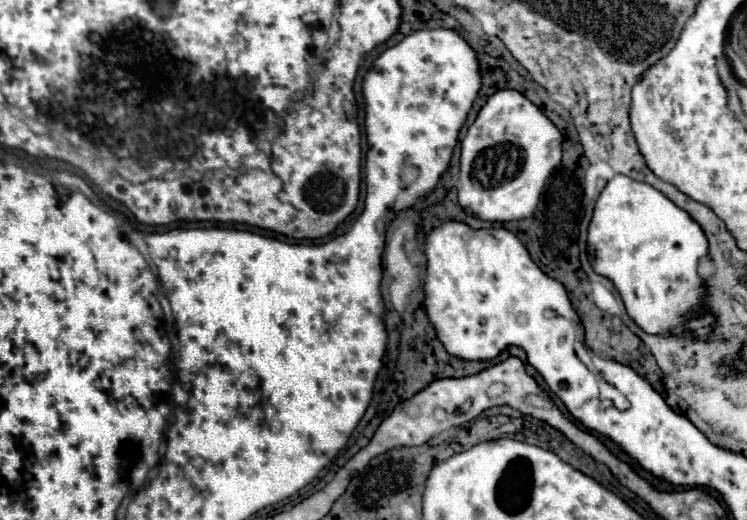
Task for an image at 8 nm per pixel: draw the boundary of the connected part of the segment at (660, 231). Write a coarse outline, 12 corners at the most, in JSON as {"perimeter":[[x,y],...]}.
{"perimeter":[[616,174],[588,226],[592,268],[648,334],[692,330],[702,228]]}

